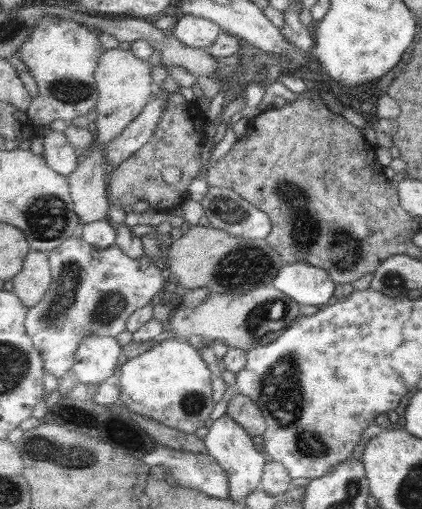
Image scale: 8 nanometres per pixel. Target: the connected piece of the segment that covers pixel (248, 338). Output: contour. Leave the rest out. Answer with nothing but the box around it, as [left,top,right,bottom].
[122,285,300,361]

